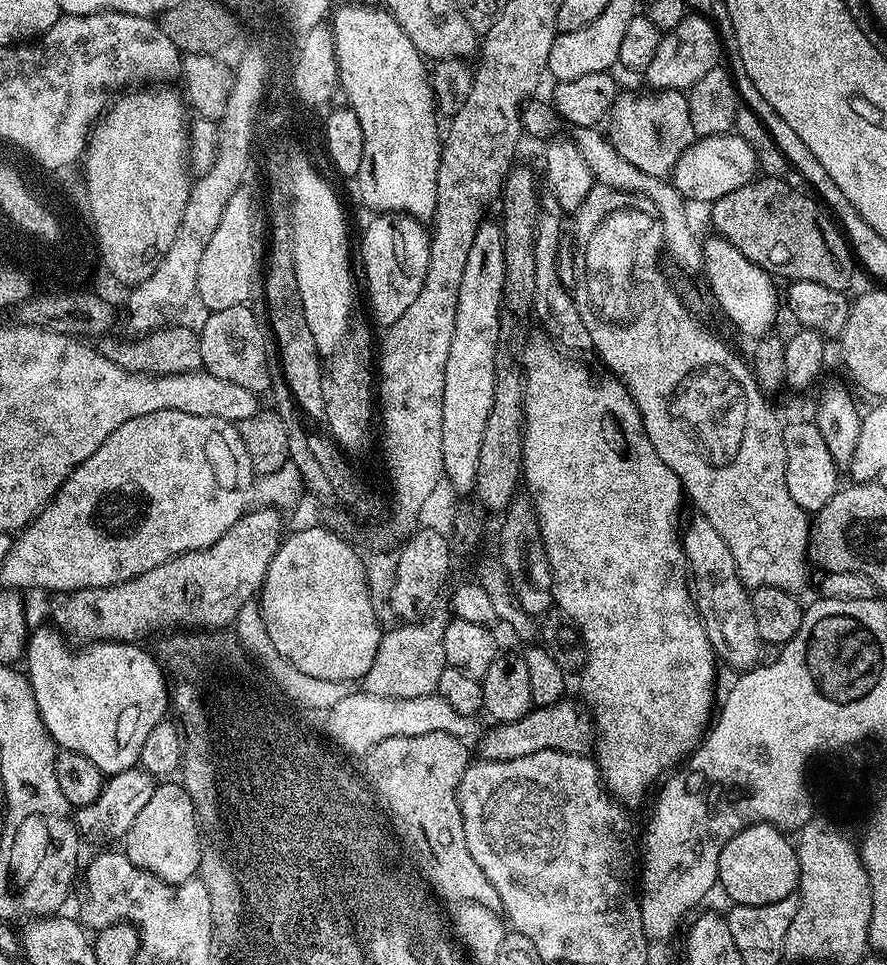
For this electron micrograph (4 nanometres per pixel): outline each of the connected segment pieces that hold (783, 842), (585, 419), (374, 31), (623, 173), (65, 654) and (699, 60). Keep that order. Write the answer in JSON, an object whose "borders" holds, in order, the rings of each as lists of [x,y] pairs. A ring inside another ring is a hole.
{"borders":[[[[750,824],[739,829],[734,838],[723,841],[716,857],[716,880],[724,887],[732,904],[766,906],[770,902],[782,902],[782,898],[793,895],[800,887],[800,863],[795,843],[787,840],[785,833],[772,824]]],[[[532,344],[525,350],[524,356],[522,352],[524,369],[522,484],[525,489],[528,487],[526,495],[532,501],[532,509],[536,511],[536,520],[540,524],[542,556],[552,571],[552,599],[555,607],[572,621],[584,645],[584,662],[578,679],[580,679],[580,692],[584,695],[583,703],[594,725],[594,759],[600,770],[600,778],[605,788],[620,801],[621,805],[640,804],[644,800],[644,795],[648,791],[649,793],[653,791],[654,785],[661,777],[671,773],[681,761],[696,751],[714,716],[712,699],[716,696],[718,657],[716,651],[712,649],[704,623],[700,620],[696,603],[692,600],[692,589],[688,586],[688,563],[684,557],[682,519],[680,520],[680,507],[686,504],[684,485],[681,484],[678,474],[674,474],[674,470],[670,470],[670,466],[666,466],[662,458],[658,458],[644,429],[640,411],[636,409],[636,403],[628,393],[628,387],[611,374],[595,376],[586,365],[571,360],[576,358],[565,354],[559,347],[548,344]]],[[[341,4],[331,13],[330,27],[334,38],[338,74],[340,75],[339,87],[342,89],[342,96],[344,92],[345,98],[348,99],[345,100],[347,107],[352,108],[354,114],[358,114],[358,122],[362,126],[362,166],[354,178],[355,183],[360,183],[360,200],[366,207],[373,208],[371,211],[376,214],[402,212],[404,215],[413,216],[415,220],[421,222],[431,221],[432,217],[436,215],[436,199],[438,198],[438,162],[442,147],[442,124],[439,124],[441,121],[438,119],[436,99],[432,93],[429,65],[414,46],[414,42],[410,42],[410,38],[406,38],[402,26],[398,26],[396,19],[383,7],[371,8],[368,4],[344,4],[341,8],[340,6]]],[[[577,128],[574,132],[574,139],[578,150],[582,153],[582,158],[586,160],[586,166],[590,166],[593,181],[610,186],[614,190],[626,190],[650,198],[650,202],[654,202],[657,213],[662,217],[664,243],[667,251],[672,251],[673,258],[686,271],[701,271],[704,268],[704,250],[701,241],[699,239],[696,241],[696,236],[692,233],[692,224],[688,221],[689,205],[684,196],[678,194],[671,179],[645,174],[642,170],[638,170],[638,166],[626,162],[626,158],[622,158],[622,154],[618,154],[618,150],[614,150],[612,141],[608,139],[607,135],[596,128]]],[[[55,627],[31,629],[28,643],[26,645],[26,661],[28,660],[28,668],[26,667],[26,675],[30,686],[32,687],[32,697],[40,711],[42,722],[46,726],[46,730],[52,736],[55,742],[63,751],[77,752],[82,754],[82,758],[86,758],[90,762],[94,762],[94,766],[98,766],[98,770],[113,776],[119,772],[125,772],[131,768],[137,767],[142,754],[142,746],[146,746],[146,738],[150,738],[150,730],[154,730],[154,726],[158,726],[165,719],[164,711],[167,713],[170,708],[170,684],[166,679],[166,673],[158,663],[157,657],[152,656],[148,652],[143,652],[141,647],[136,648],[115,648],[112,642],[92,642],[87,646],[80,646],[75,652],[72,647],[66,643],[65,637],[61,635]]],[[[686,14],[678,26],[660,37],[658,51],[655,52],[646,73],[647,87],[652,90],[674,90],[684,92],[706,74],[706,70],[714,70],[722,60],[720,34],[715,24],[704,14]]]]}

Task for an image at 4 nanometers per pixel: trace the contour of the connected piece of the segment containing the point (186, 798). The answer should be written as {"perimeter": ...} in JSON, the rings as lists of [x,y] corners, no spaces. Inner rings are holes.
{"perimeter":[[[172,782],[157,783],[154,794],[150,794],[150,802],[146,802],[138,818],[134,818],[130,830],[124,835],[122,851],[130,858],[130,862],[134,862],[134,866],[162,878],[168,884],[181,884],[193,879],[201,869],[201,826],[197,823],[195,806],[185,785],[180,782],[168,783]]]}

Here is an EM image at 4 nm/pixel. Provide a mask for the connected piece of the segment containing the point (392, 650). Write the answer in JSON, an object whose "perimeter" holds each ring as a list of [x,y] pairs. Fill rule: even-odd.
{"perimeter":[[[429,614],[423,620],[401,623],[399,625],[401,628],[392,628],[389,632],[387,629],[381,635],[378,654],[374,656],[374,666],[370,666],[362,681],[363,691],[367,695],[386,698],[422,698],[436,692],[438,678],[442,678],[442,670],[448,667],[446,649],[442,646],[448,620],[436,615]]]}

